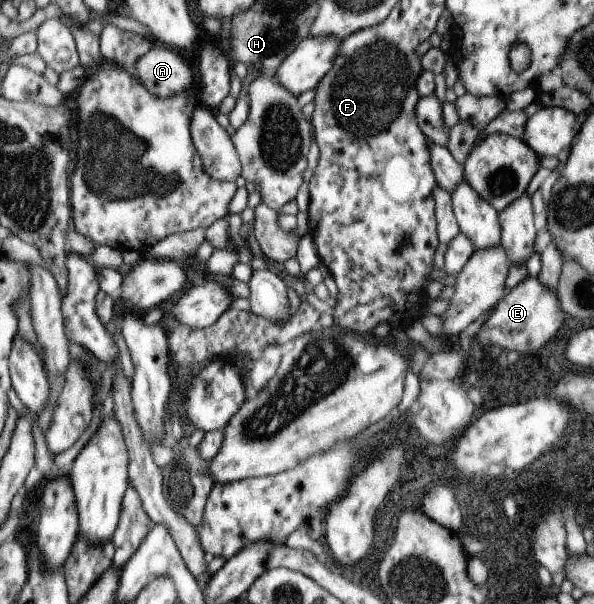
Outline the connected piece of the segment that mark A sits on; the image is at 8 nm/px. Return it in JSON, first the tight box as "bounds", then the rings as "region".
{"bounds":[132,43,194,99],"region":[[[155,43],[135,62],[132,78],[161,99],[185,93],[194,85],[192,67],[178,51]]]}

